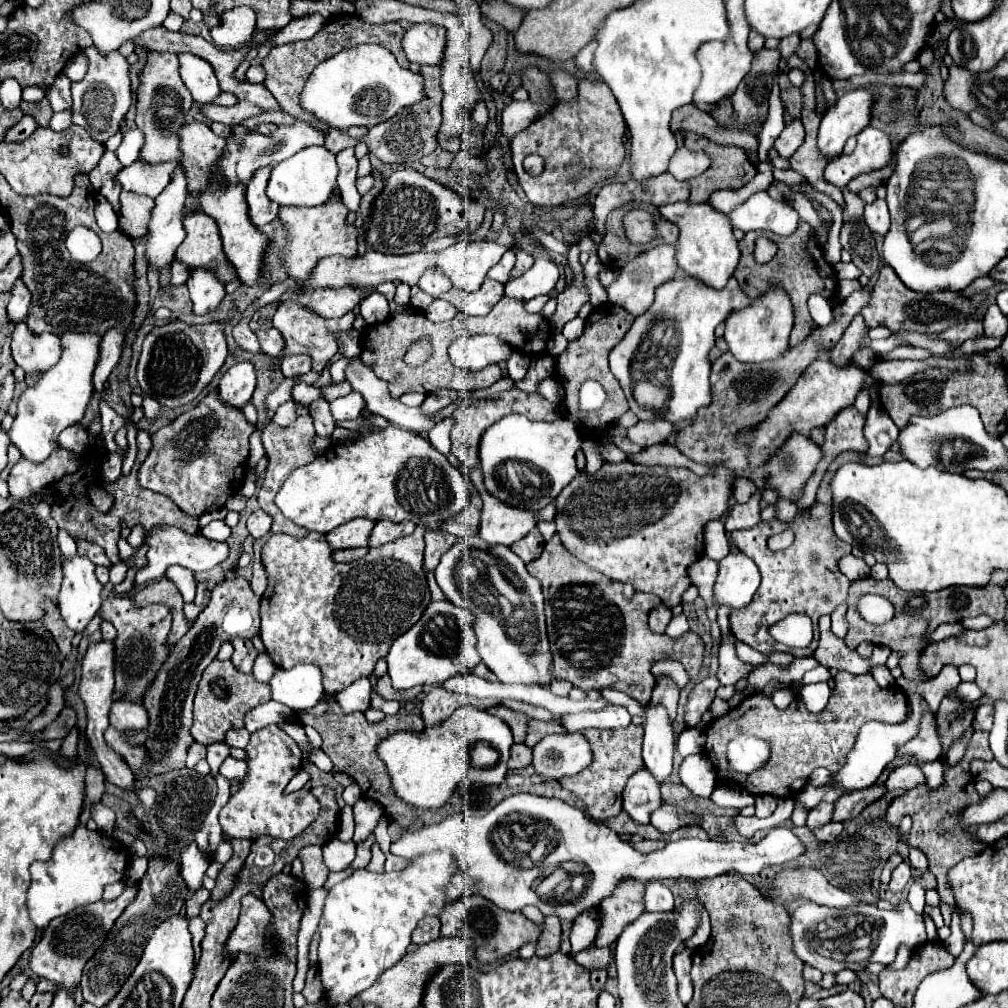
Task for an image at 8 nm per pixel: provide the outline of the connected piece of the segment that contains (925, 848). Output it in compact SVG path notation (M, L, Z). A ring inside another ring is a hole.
M977 731L977 733L973 733L965 757L953 767L953 785L941 787L941 789L937 789L937 791L931 791L931 789L925 787L925 785L913 787L913 789L905 791L903 795L895 797L895 799L891 801L891 807L887 807L887 823L889 823L891 827L899 827L899 823L901 823L901 819L903 819L905 815L909 815L909 817L913 819L913 829L909 831L907 843L909 843L911 847L921 849L921 851L927 855L927 859L929 859L929 869L931 869L931 873L937 877L937 887L935 887L935 891L937 891L939 897L941 897L941 914L946 926L950 926L951 915L953 915L953 909L955 909L955 897L951 895L951 883L947 883L947 871L949 871L951 867L955 867L955 863L959 863L961 859L979 855L979 851L983 851L985 843L979 841L979 839L975 839L975 835L971 835L967 827L959 827L959 831L947 831L947 835L939 835L937 831L939 831L939 823L941 823L943 815L955 815L955 811L963 811L963 807L967 807L967 803L977 803L977 801L979 801L979 795L977 795L977 791L975 791L975 779L973 779L971 773L969 773L969 763L971 763L973 759L983 759L983 761L991 761L991 759L993 759L987 737L989 737L987 731Z

